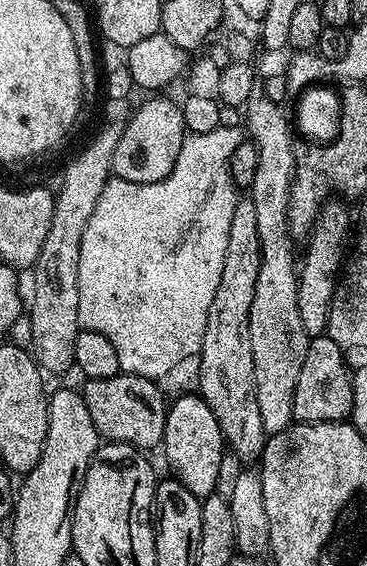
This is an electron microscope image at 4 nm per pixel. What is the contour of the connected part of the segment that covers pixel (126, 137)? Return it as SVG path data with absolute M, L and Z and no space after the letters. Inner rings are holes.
M161 97L158 101L149 101L139 106L133 118L124 122L119 147L115 147L113 156L113 173L140 185L167 179L175 167L175 159L179 159L179 151L186 136L181 107L176 100L173 102Z

